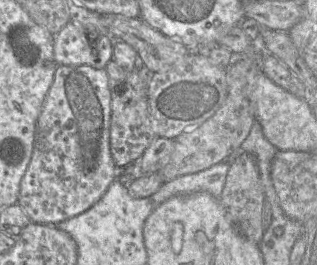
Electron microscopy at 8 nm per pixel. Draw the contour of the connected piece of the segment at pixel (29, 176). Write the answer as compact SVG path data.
M59 65L37 121L34 150L21 180L18 204L31 222L55 225L91 208L120 174L110 151L111 93L106 69Z

